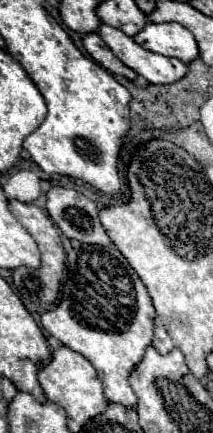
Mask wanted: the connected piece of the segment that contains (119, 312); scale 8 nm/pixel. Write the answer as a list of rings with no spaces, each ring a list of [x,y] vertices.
[[[79,244],[67,258],[67,282],[63,284],[61,300],[51,312],[41,316],[41,324],[63,346],[79,352],[93,364],[109,402],[137,408],[129,376],[153,340],[155,308],[147,288],[115,244]]]

